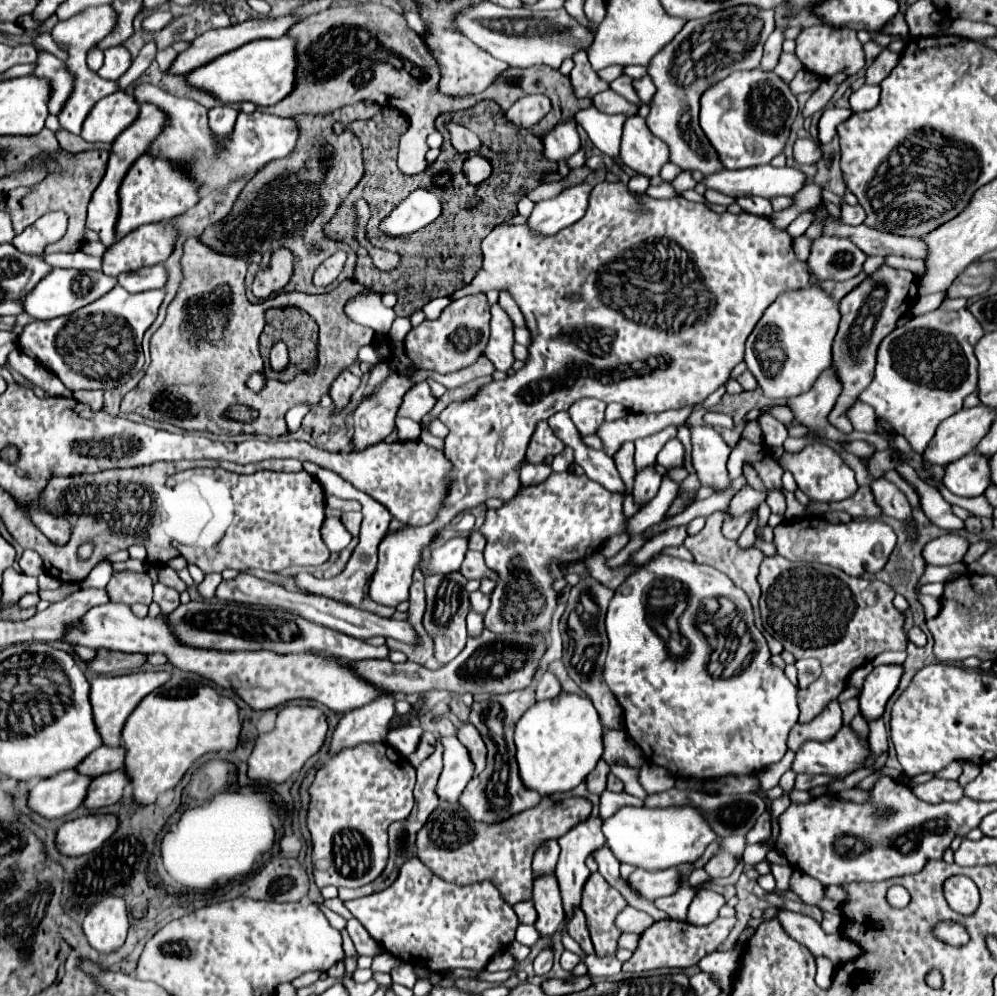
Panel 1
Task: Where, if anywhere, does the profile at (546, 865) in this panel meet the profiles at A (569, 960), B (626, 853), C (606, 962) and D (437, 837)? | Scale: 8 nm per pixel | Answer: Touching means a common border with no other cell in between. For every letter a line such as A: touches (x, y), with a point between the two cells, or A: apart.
A: apart
B: apart
C: apart
D: touches (535, 853)

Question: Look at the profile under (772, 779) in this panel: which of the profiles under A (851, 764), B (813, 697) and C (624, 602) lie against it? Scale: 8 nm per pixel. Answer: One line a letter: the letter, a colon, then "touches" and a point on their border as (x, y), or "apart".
A: touches (793, 760)
B: apart
C: touches (773, 763)

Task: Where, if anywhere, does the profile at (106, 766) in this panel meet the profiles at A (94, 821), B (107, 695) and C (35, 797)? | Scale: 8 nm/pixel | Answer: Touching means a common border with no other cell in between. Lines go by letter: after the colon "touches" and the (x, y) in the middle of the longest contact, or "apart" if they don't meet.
A: apart
B: touches (112, 745)
C: touches (84, 773)

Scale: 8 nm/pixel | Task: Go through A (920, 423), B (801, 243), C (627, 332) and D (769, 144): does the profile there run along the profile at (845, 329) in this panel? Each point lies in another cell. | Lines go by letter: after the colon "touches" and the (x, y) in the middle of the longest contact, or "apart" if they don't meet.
A: touches (876, 362)
B: apart
C: apart
D: apart

